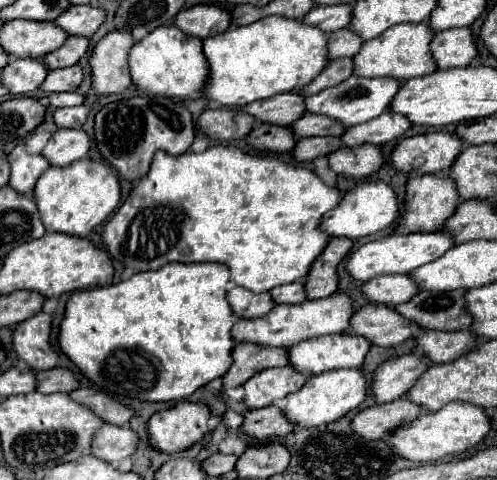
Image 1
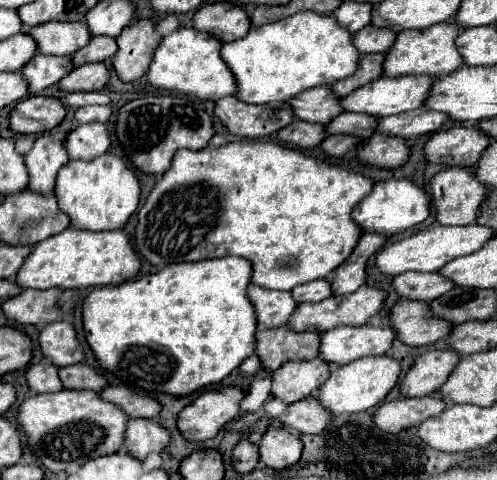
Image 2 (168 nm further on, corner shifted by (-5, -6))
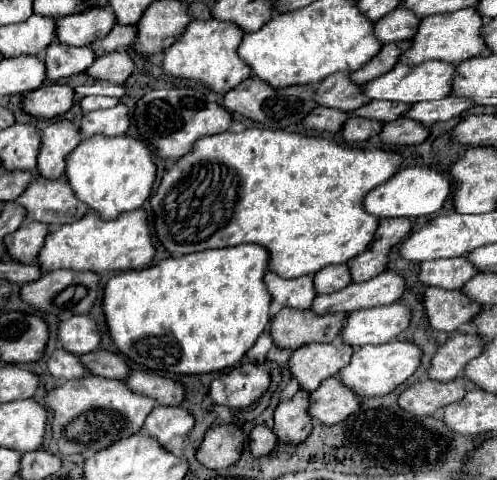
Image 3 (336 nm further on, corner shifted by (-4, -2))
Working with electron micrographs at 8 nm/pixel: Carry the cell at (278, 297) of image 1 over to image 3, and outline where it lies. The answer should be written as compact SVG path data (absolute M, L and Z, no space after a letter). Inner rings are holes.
M339 264L339 266L329 266L323 268L321 272L317 272L313 276L313 286L317 294L331 294L337 292L341 288L345 288L351 282L347 264Z

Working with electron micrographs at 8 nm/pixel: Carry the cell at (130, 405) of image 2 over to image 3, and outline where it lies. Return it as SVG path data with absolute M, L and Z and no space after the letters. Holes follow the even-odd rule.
M145 370L131 372L125 384L131 392L149 396L161 406L177 406L185 398L185 390L181 384L175 384L169 378L161 378L155 372L145 372Z

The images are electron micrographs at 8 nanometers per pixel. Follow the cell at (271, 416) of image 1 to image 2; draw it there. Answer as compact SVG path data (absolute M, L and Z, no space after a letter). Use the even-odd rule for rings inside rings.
M308 396L304 400L298 400L286 408L284 414L278 416L278 422L284 424L290 432L298 434L318 434L322 432L334 416L318 404L316 398Z

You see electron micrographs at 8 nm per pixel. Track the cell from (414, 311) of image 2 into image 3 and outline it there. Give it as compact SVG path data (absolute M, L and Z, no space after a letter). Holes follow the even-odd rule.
M441 288L425 290L423 308L429 326L441 332L457 330L461 324L473 320L473 316L481 310L481 306L473 304L463 292Z

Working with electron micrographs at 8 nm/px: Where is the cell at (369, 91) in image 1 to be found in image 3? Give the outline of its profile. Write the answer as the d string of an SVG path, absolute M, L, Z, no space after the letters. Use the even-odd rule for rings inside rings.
M425 62L419 66L405 66L405 64L397 64L391 72L387 72L385 76L379 76L377 80L371 80L369 84L363 86L363 92L367 98L371 100L391 100L391 102L405 102L405 104L415 104L419 100L441 100L445 96L449 96L451 92L451 76L455 72L453 64L445 64L445 62Z

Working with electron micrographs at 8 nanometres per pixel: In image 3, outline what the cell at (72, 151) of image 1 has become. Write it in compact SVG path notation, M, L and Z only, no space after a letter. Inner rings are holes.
M117 104L115 108L109 110L89 112L81 118L79 124L79 132L83 138L91 138L95 134L119 136L125 134L127 128L129 128L129 114L127 114L127 106L123 104Z

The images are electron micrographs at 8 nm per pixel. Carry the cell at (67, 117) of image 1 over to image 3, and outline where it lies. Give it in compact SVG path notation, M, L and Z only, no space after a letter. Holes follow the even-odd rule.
M87 96L81 100L81 110L83 114L93 112L93 110L101 110L101 108L113 108L117 106L119 100L117 98L105 98L105 96Z

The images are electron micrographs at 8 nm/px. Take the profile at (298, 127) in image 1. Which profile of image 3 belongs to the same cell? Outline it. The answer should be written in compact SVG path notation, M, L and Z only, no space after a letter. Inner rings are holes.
M371 100L363 108L357 108L355 112L349 112L349 114L359 116L359 118L367 118L367 120L379 120L379 122L385 124L385 122L397 120L407 108L409 108L409 104L401 104L401 102Z

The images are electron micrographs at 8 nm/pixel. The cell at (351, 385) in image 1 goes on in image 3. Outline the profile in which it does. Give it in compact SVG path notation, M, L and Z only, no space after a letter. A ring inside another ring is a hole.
M393 340L381 346L363 346L363 348L355 348L351 362L337 372L337 378L343 386L353 390L353 394L359 398L385 396L393 392L399 384L403 384L417 370L419 358L421 358L421 350L409 342Z

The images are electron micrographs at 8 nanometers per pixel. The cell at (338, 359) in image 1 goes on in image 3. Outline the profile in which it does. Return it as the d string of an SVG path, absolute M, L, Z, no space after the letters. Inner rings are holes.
M399 302L353 312L347 316L341 340L353 348L365 344L387 344L409 326L409 318L409 308Z

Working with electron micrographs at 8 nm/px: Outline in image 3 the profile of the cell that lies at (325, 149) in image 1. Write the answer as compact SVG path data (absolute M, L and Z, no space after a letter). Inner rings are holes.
M347 118L347 122L343 124L341 128L341 138L347 142L347 144L353 144L353 142L363 142L367 140L369 136L375 136L381 132L381 122L375 122L375 120L365 120L365 118Z

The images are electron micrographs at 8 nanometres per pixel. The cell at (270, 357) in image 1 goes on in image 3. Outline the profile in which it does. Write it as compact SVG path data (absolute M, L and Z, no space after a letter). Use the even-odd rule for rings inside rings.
M283 308L271 320L271 338L277 348L297 350L311 342L335 342L345 316L317 316L311 310Z

